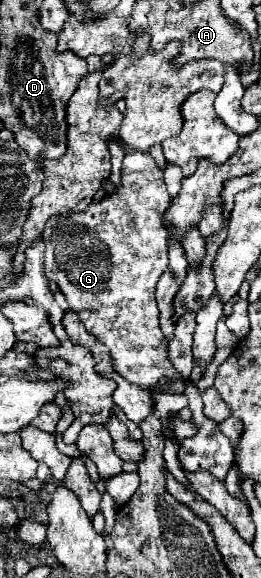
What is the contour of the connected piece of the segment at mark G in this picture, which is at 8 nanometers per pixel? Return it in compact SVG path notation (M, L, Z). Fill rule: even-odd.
M126 153L118 193L104 197L100 203L90 203L80 213L48 219L42 241L46 247L46 277L60 287L84 327L110 349L118 373L148 389L154 381L166 377L174 385L174 393L182 393L182 381L174 377L174 369L166 359L154 299L156 283L168 269L162 213L170 207L170 201L164 175L150 153Z

